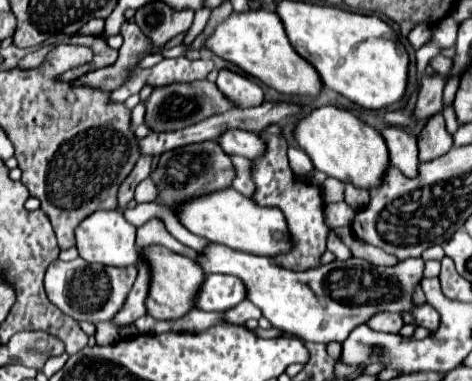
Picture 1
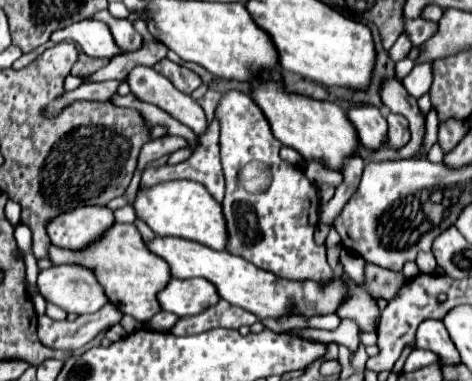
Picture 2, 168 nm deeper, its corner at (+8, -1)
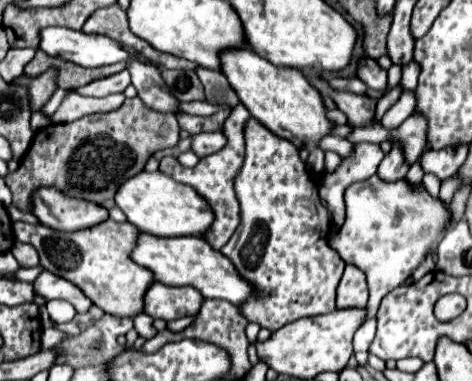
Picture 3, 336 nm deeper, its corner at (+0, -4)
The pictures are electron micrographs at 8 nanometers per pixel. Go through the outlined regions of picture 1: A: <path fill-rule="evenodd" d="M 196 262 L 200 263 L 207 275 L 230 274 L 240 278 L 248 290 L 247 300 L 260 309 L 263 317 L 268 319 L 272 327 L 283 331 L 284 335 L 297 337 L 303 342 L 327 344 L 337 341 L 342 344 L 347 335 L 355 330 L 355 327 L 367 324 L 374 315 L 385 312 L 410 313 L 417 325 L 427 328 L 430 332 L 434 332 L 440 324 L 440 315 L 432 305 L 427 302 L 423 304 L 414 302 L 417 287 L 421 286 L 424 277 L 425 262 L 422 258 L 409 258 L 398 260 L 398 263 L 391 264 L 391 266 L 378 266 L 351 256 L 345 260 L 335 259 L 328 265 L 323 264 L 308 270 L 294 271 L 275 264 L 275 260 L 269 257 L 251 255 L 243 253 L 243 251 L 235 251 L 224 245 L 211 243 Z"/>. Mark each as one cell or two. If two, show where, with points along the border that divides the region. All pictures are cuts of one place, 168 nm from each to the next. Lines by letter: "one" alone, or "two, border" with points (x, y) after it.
A: one

